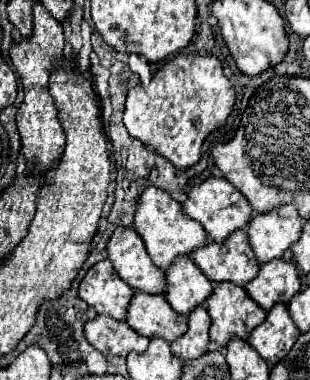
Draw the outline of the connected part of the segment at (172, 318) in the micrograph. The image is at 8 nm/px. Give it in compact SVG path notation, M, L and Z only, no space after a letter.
M142 291L134 293L126 323L138 335L160 337L168 343L182 337L188 329L188 317L178 315L164 295L142 295Z

